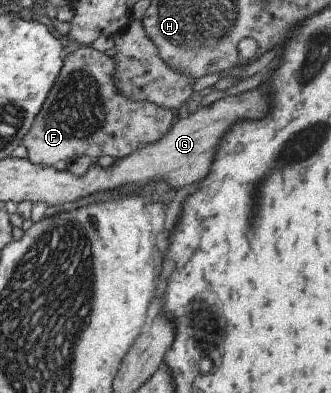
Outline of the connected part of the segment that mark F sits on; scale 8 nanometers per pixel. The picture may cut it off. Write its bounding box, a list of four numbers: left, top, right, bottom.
[22,46,173,166]

